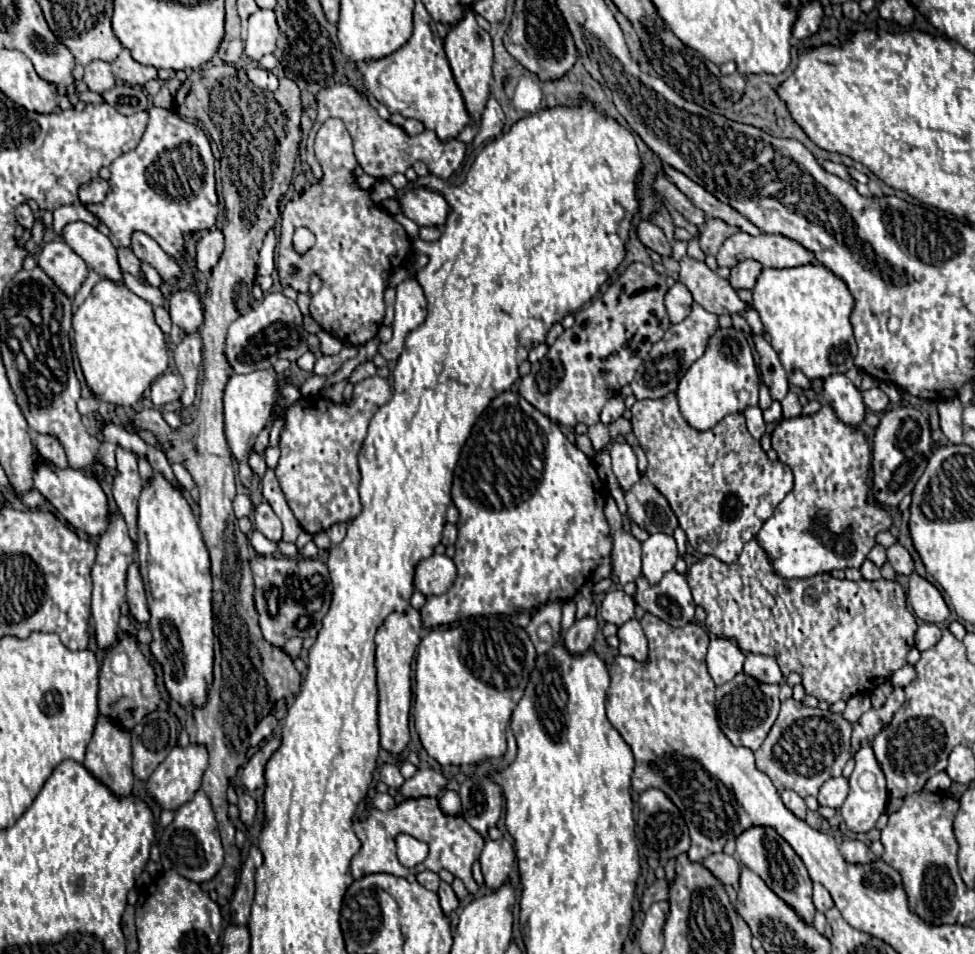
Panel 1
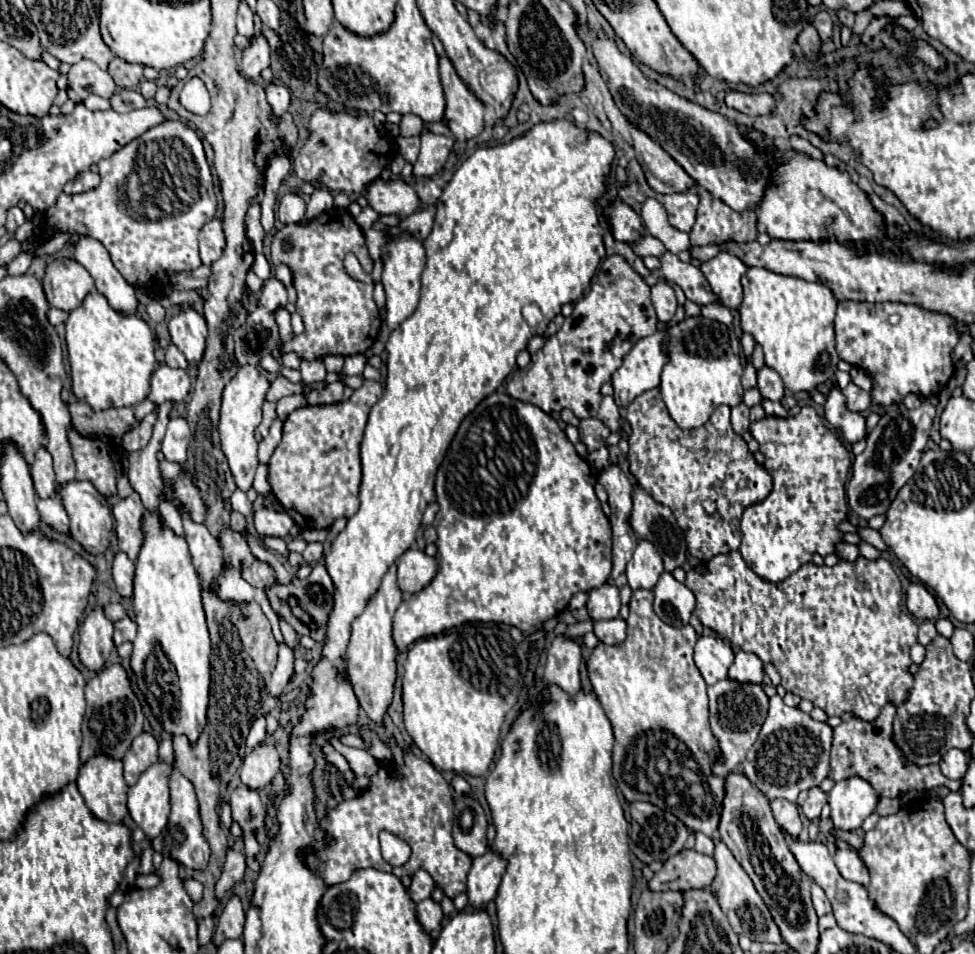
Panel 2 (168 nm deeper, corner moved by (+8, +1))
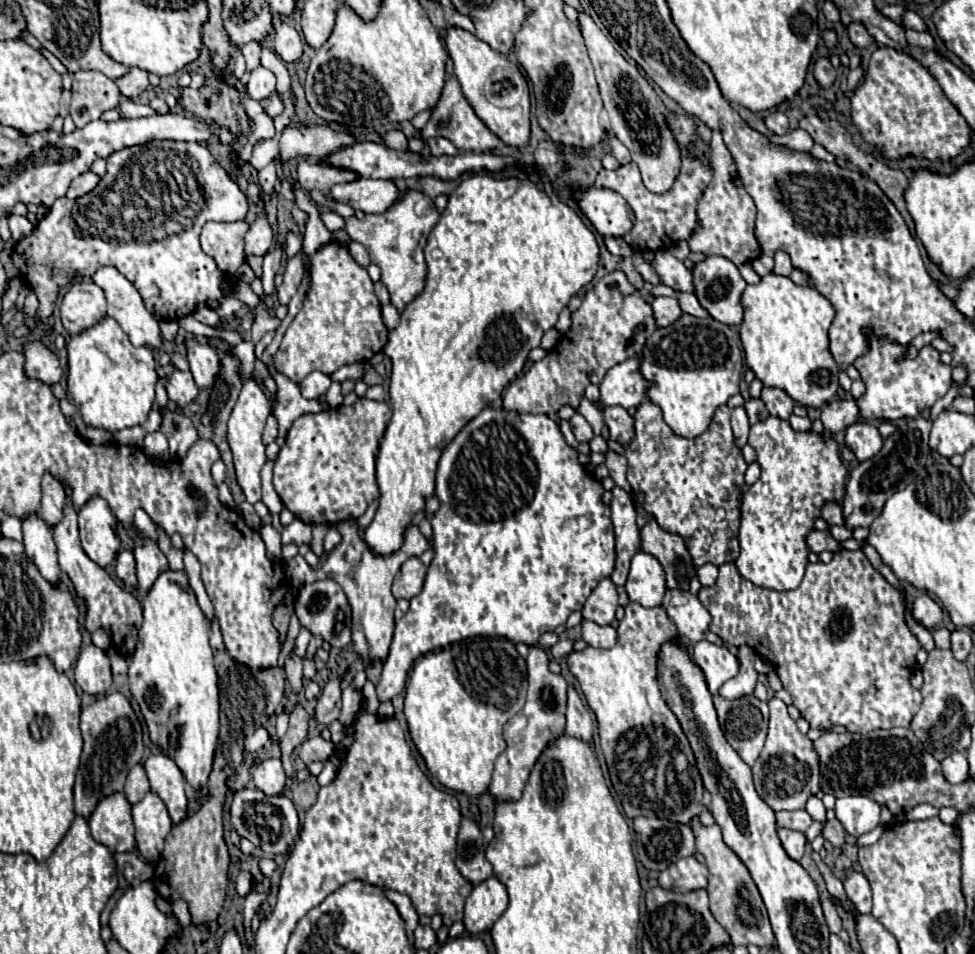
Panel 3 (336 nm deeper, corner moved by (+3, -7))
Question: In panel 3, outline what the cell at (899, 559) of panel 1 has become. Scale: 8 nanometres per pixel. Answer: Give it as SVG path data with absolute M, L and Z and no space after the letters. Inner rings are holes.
M825 502L825 506L821 506L821 518L829 524L837 524L843 526L843 516L841 516L841 506L837 502Z

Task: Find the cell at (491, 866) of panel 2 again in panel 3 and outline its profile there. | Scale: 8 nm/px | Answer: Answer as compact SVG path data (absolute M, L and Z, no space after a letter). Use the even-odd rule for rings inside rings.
M489 878L477 884L465 902L465 930L473 936L487 932L495 924L495 920L505 912L507 904L507 890L497 878Z

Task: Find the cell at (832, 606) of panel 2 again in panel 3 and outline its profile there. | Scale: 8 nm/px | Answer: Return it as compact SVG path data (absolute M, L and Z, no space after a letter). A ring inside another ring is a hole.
M841 550L841 554L835 554L833 560L829 564L823 564L823 562L815 562L815 564L809 564L807 570L805 570L805 578L801 582L801 586L797 590L785 590L785 592L775 592L775 590L765 590L765 588L757 588L755 584L751 584L749 580L745 580L733 562L727 562L727 564L721 564L719 566L719 578L715 582L715 586L709 586L709 588L703 588L699 592L699 600L701 604L709 610L709 614L713 616L713 622L711 622L711 632L719 634L725 644L729 646L741 646L741 644L747 644L749 648L753 648L761 658L765 658L767 662L773 664L775 672L779 674L781 682L783 682L783 688L791 694L793 698L793 706L801 712L801 716L809 722L811 728L829 728L829 726L843 726L847 728L847 732L857 732L857 734L865 734L865 732L871 732L871 730L877 730L877 728L895 728L895 726L909 726L911 724L911 718L913 714L919 710L921 706L921 692L915 690L911 684L909 684L909 676L915 668L915 654L921 650L921 644L919 640L911 634L911 630L907 628L905 624L905 606L901 602L901 596L899 592L871 566L871 562L867 560L867 556L861 552L861 550Z

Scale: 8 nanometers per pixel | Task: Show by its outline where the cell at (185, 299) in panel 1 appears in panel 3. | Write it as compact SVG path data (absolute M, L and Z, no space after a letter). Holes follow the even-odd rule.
M187 340L187 360L191 364L191 374L197 382L197 386L209 388L221 370L217 352L209 344L199 344L197 340Z

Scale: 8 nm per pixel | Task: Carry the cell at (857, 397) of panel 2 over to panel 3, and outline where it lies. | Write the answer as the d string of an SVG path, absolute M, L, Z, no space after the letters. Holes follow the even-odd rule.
M838 399L829 402L822 408L820 420L823 422L824 430L827 432L839 432L843 428L855 423L859 418L856 401L850 399Z

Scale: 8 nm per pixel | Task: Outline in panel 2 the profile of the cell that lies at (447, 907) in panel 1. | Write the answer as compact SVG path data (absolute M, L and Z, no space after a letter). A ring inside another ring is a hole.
M432 898L418 902L418 920L420 920L420 924L424 926L426 932L440 928L442 918L444 918L444 912L442 912L442 906L438 902L434 902Z

